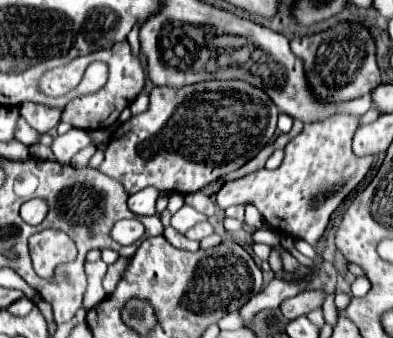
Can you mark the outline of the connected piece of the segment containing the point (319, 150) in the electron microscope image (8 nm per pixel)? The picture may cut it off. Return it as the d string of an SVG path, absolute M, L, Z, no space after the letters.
M337 113L335 117L331 115L323 121L307 123L303 131L287 143L285 159L275 171L259 169L243 179L227 181L215 193L217 205L227 209L237 203L253 203L273 231L317 247L333 211L365 179L373 165L373 157L357 157L351 151L351 139L359 121L361 117L357 115Z

